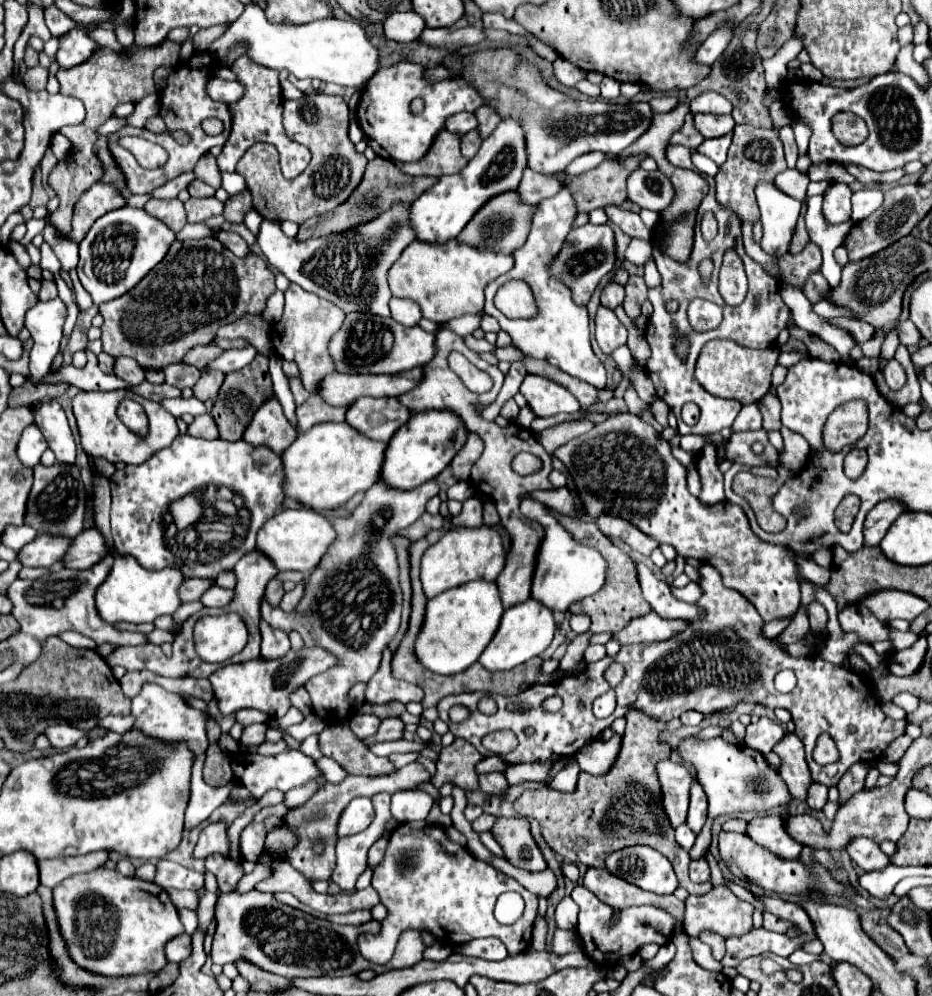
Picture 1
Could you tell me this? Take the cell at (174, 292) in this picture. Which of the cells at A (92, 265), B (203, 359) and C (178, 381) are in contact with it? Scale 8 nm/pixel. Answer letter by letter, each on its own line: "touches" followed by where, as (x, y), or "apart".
A: touches (143, 277)
B: touches (192, 348)
C: touches (171, 363)

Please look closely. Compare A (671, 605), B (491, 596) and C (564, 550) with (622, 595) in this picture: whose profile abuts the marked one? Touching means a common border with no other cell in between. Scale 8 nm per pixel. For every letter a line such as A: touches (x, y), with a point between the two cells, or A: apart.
A: touches (640, 587)
B: apart
C: touches (589, 546)

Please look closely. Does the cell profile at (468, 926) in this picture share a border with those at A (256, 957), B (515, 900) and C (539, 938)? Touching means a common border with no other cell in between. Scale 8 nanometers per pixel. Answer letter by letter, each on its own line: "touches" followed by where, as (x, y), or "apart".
A: touches (392, 954)
B: touches (495, 906)
C: touches (532, 930)

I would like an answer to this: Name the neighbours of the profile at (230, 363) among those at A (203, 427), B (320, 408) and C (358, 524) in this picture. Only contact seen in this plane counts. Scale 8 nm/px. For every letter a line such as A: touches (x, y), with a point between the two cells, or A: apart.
A: apart
B: apart
C: apart

